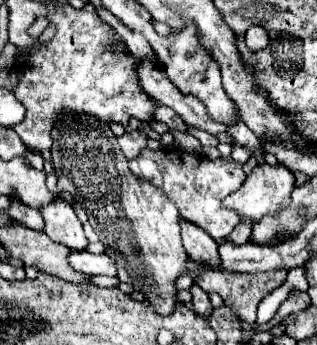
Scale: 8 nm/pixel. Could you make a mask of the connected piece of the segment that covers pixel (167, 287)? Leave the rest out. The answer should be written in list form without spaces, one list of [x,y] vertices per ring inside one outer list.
[[[84,112],[62,114],[64,116],[58,116],[52,128],[52,166],[58,174],[58,188],[70,192],[76,198],[76,202],[86,210],[88,222],[100,236],[100,242],[106,246],[106,254],[112,256],[116,264],[120,264],[118,278],[130,280],[134,288],[144,292],[148,302],[160,308],[160,312],[172,312],[172,304],[176,302],[174,280],[180,274],[184,274],[184,260],[188,258],[180,240],[178,208],[166,198],[166,194],[160,188],[156,188],[146,178],[140,178],[130,172],[128,158],[122,154],[116,136],[112,134],[106,122]]]

